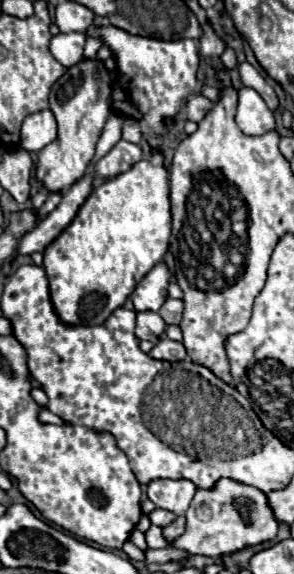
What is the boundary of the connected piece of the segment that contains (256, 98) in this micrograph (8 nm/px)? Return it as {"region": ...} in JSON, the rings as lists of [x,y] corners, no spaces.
{"region":[[[241,88],[239,90],[239,104],[235,122],[241,128],[243,134],[259,136],[275,128],[273,112],[267,108],[263,98],[253,88]]]}

